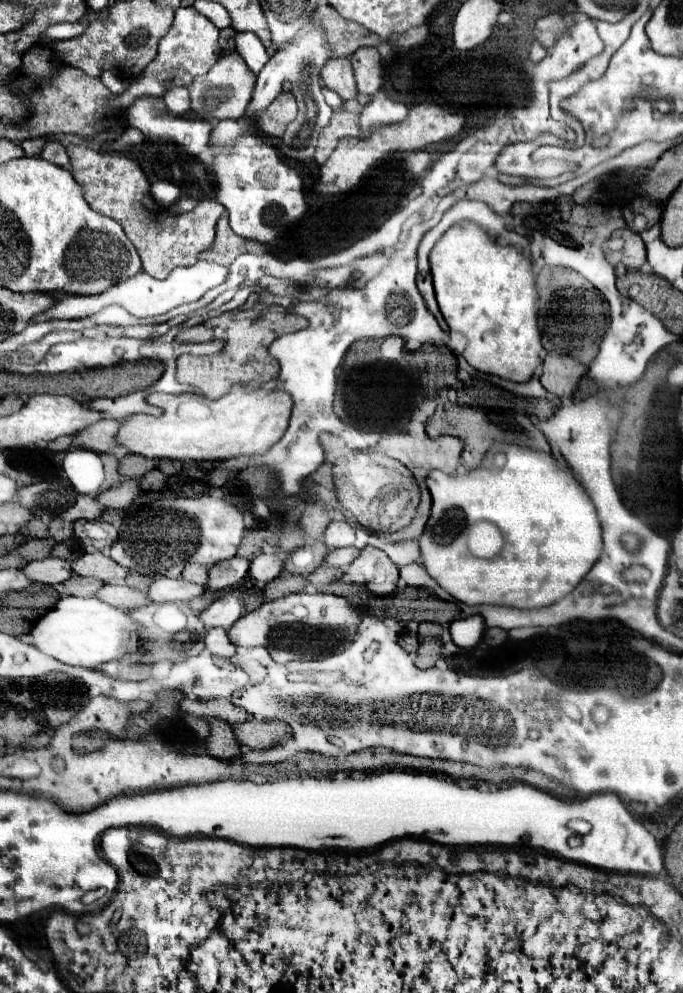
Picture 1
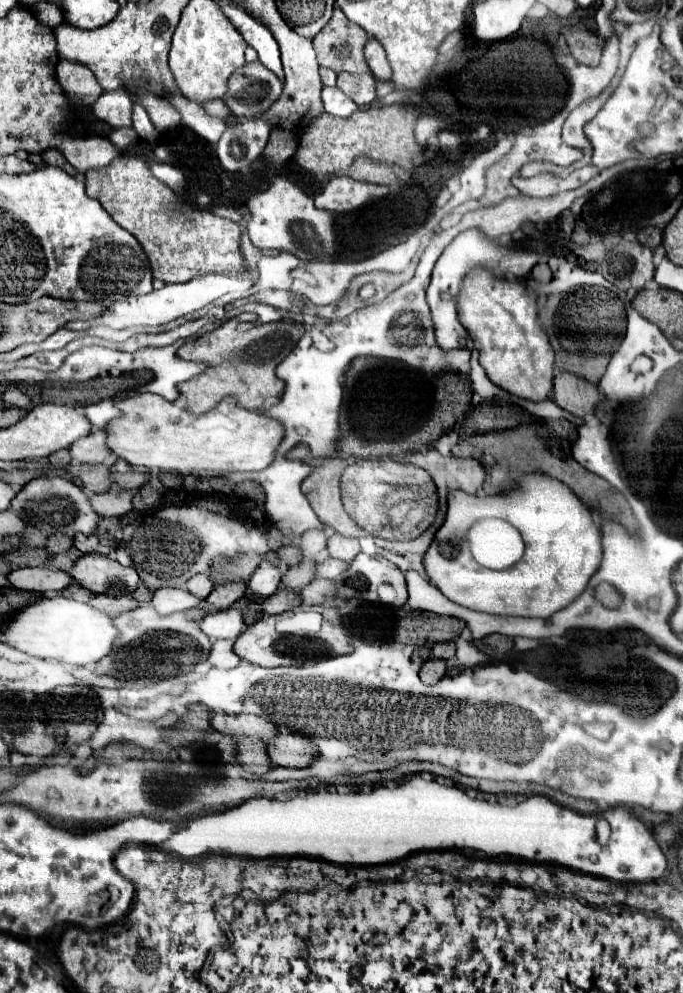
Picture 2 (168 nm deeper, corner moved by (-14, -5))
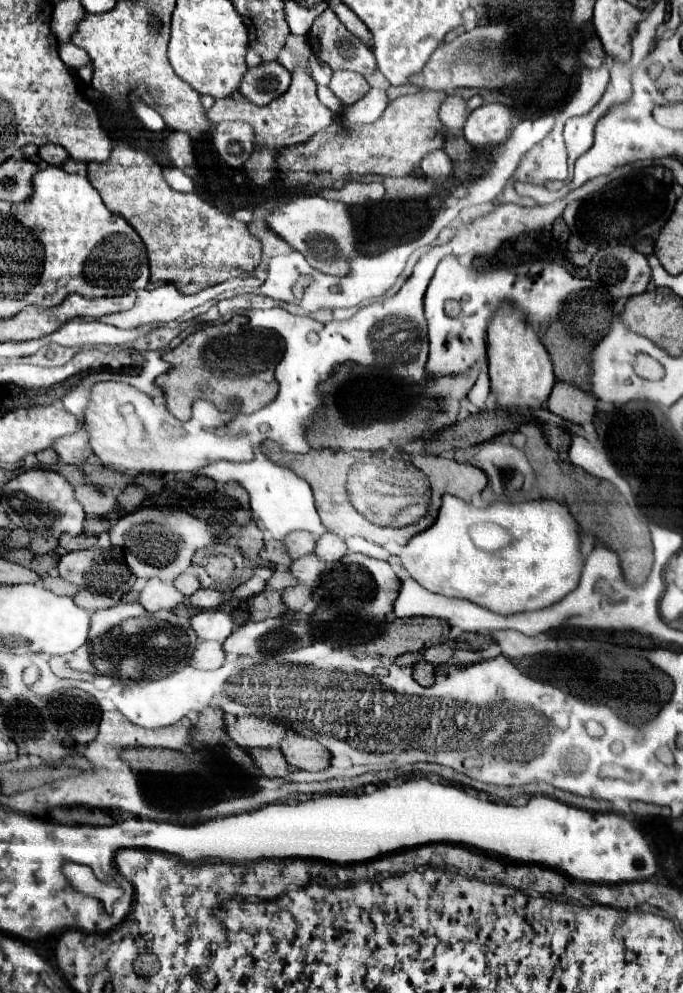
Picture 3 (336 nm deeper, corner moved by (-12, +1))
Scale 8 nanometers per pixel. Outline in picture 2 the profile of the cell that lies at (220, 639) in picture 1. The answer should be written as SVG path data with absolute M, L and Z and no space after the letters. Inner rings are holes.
M215 641L213 649L209 653L209 661L215 667L223 667L223 669L231 669L239 665L239 657L233 651L233 641Z

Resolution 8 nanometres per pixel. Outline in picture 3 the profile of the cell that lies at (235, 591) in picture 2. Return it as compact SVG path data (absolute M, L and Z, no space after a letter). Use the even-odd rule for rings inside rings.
M199 589L189 597L189 603L197 609L215 609L221 603L221 593L213 589Z

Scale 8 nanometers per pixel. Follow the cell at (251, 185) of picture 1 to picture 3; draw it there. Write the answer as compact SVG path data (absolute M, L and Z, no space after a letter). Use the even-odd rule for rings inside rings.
M295 195L287 197L267 217L267 225L283 237L293 249L305 255L311 267L329 275L349 275L349 261L355 257L355 235L349 207L339 201L323 199L321 195Z

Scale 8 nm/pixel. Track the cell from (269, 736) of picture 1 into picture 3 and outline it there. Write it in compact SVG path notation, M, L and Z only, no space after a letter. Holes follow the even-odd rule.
M289 733L283 743L281 751L287 759L287 763L295 769L305 769L305 771L321 771L329 767L331 753L315 739L307 739L295 733Z

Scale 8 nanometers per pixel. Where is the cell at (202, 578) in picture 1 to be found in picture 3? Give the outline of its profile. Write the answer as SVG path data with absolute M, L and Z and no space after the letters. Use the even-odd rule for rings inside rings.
M185 571L185 573L181 573L181 575L173 581L173 585L175 585L177 591L181 591L185 597L191 597L197 589L201 589L199 579L197 579L197 575L195 575L193 571Z

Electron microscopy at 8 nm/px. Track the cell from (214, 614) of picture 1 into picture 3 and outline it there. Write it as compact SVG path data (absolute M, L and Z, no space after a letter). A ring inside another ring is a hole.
M211 609L191 617L191 627L203 641L225 641L233 631L233 619L221 609Z

